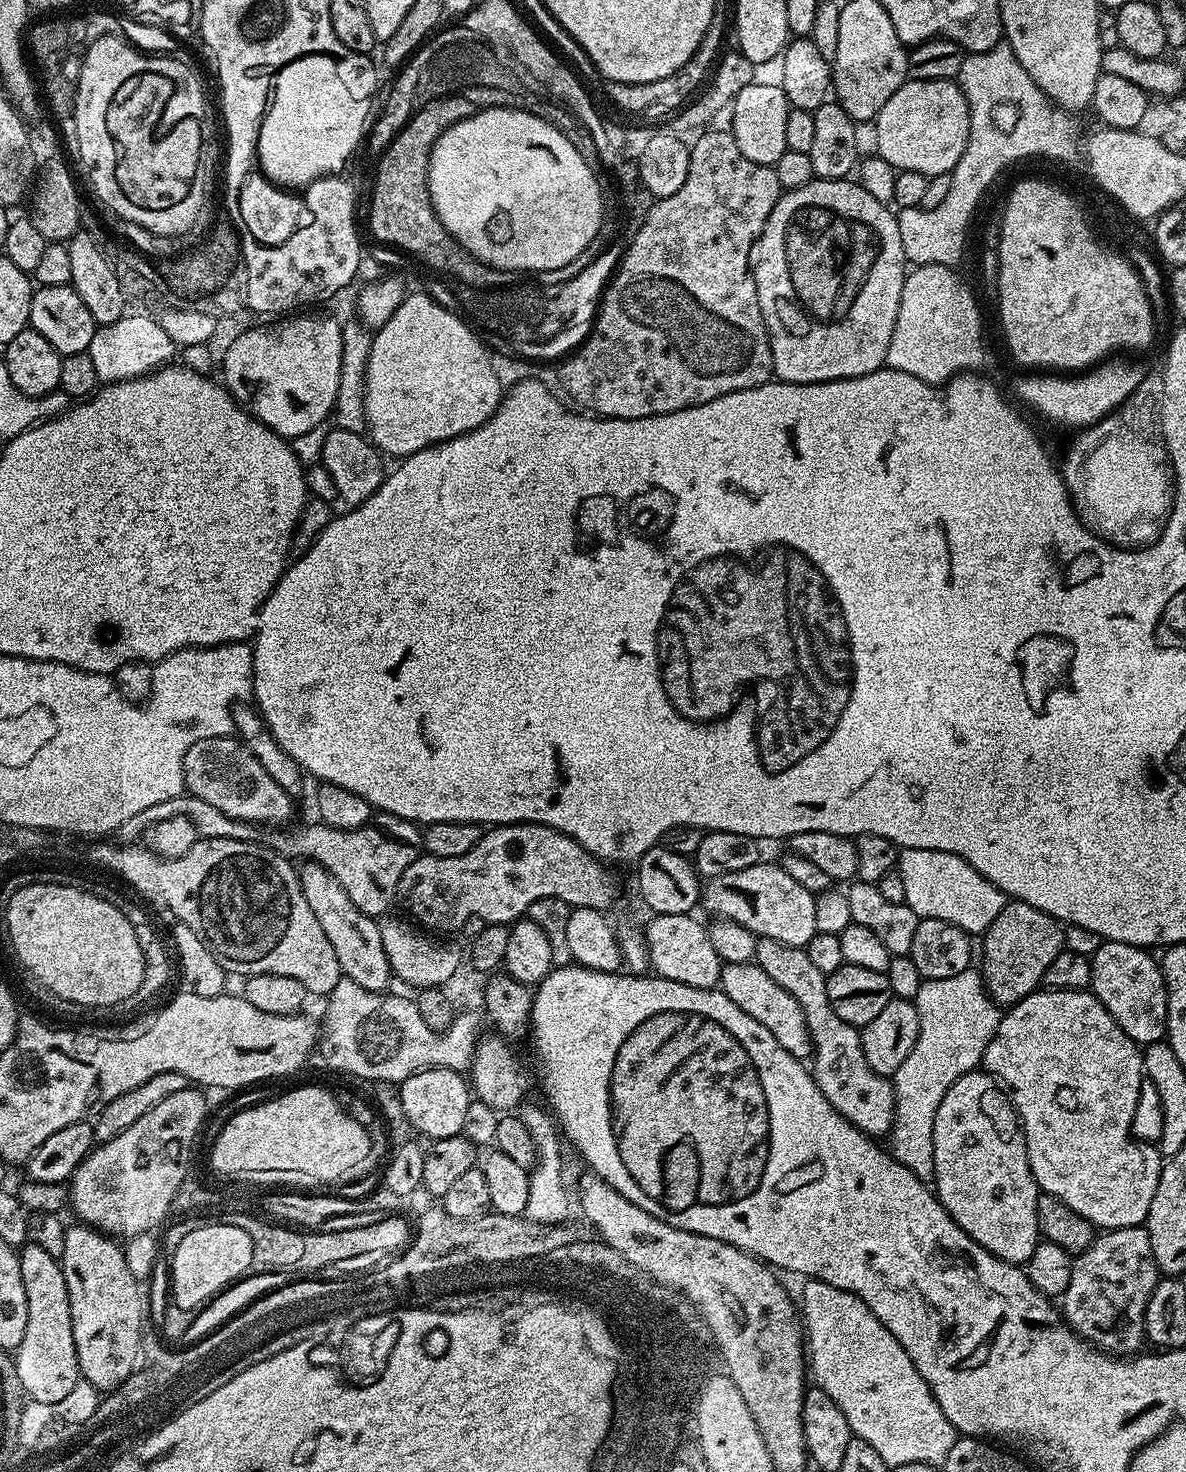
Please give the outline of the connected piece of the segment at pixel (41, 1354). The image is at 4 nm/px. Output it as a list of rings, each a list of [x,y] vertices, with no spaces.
[[[33,1242],[23,1245],[18,1255],[22,1282],[26,1286],[28,1317],[26,1335],[14,1349],[17,1379],[23,1395],[29,1401],[56,1404],[66,1398],[74,1390],[75,1384],[82,1380],[74,1346],[66,1278],[60,1269],[59,1259],[46,1254],[42,1247]]]

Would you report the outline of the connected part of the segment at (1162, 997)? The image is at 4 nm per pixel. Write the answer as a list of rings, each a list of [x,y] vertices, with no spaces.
[[[1113,940],[1103,941],[1101,948],[1096,953],[1091,953],[1092,961],[1092,983],[1090,991],[1102,1002],[1102,1006],[1122,1026],[1122,1030],[1135,1040],[1137,1045],[1147,1046],[1161,1043],[1168,1031],[1168,987],[1164,985],[1164,969],[1152,957],[1151,951],[1130,946],[1126,942],[1114,942]]]

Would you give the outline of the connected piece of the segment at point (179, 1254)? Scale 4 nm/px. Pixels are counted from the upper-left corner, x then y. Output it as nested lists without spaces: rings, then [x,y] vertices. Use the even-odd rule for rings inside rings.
[[[201,1223],[201,1228],[192,1228],[176,1244],[172,1252],[172,1278],[170,1284],[176,1289],[176,1297],[180,1304],[196,1304],[201,1300],[205,1305],[229,1285],[235,1284],[236,1272],[248,1264],[248,1236],[244,1232],[236,1232],[236,1228],[220,1228],[216,1224]]]

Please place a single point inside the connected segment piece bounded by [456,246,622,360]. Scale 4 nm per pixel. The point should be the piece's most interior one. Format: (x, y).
(542, 322)

